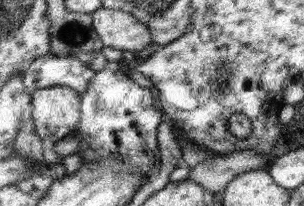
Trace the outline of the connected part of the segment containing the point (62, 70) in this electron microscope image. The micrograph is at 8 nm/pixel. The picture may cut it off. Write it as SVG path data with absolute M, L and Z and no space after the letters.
M50 52L32 61L23 71L22 80L30 93L36 89L67 86L81 94L87 91L95 74L94 69L74 55L57 56Z

